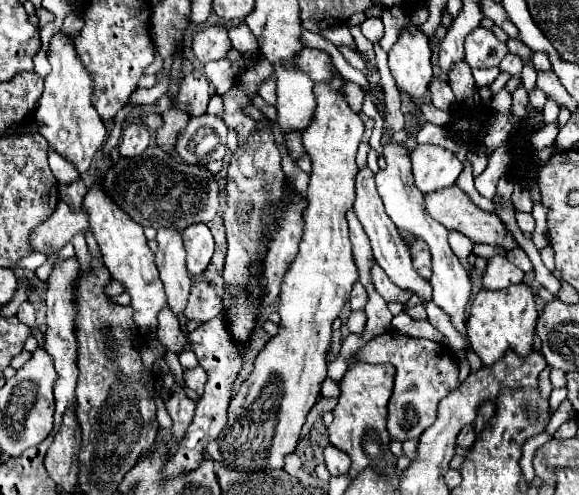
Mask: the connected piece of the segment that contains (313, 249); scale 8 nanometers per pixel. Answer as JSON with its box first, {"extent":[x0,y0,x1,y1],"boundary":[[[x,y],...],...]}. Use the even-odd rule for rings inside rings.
{"extent":[207,79,363,471],"boundary":[[[333,79],[331,83],[317,83],[313,87],[317,109],[313,113],[311,125],[303,133],[303,145],[313,161],[311,181],[307,189],[309,207],[305,207],[305,227],[303,227],[303,239],[299,243],[299,253],[289,265],[285,279],[281,283],[281,297],[279,297],[279,333],[271,337],[271,341],[261,349],[261,353],[255,359],[253,373],[241,383],[237,395],[231,399],[229,405],[229,421],[225,425],[225,431],[213,443],[207,447],[207,455],[213,461],[219,461],[221,465],[229,469],[241,469],[241,471],[273,471],[283,469],[285,457],[295,451],[299,443],[301,429],[307,421],[307,413],[317,401],[317,395],[321,391],[321,381],[327,375],[327,363],[325,363],[325,351],[331,345],[331,323],[339,317],[339,311],[349,301],[351,289],[357,283],[357,267],[353,263],[351,255],[351,241],[347,231],[345,213],[349,207],[353,207],[353,179],[357,175],[355,155],[357,147],[363,139],[363,121],[357,113],[349,109],[345,99],[339,93],[343,79]]]}

